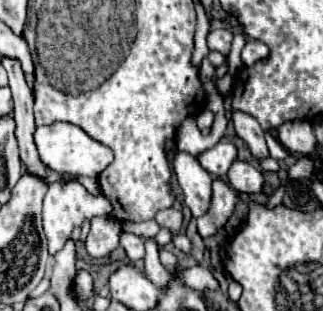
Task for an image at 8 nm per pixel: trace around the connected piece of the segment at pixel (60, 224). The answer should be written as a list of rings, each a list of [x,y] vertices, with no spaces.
[[[53,182],[45,194],[45,202],[43,202],[43,230],[47,234],[49,240],[49,252],[57,254],[65,240],[71,236],[75,226],[81,226],[85,220],[91,220],[93,216],[109,216],[113,210],[109,198],[105,198],[103,194],[91,194],[87,192],[79,182]]]

